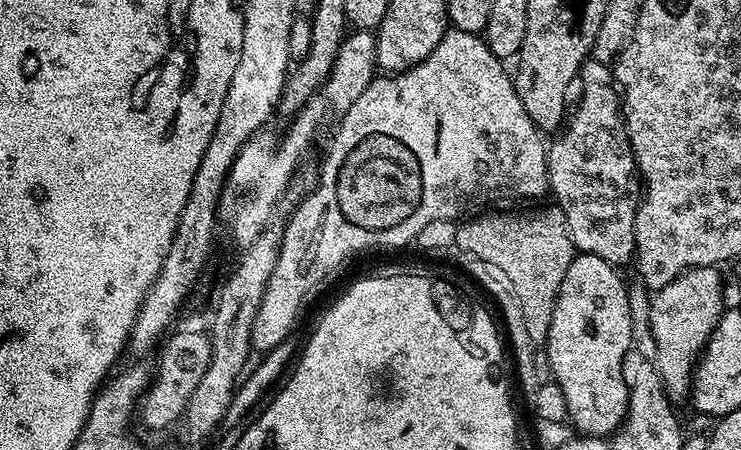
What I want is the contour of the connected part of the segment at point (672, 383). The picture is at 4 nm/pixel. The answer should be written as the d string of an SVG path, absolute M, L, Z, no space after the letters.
M715 267L687 268L662 290L651 293L650 326L656 347L656 365L668 399L679 402L692 391L692 373L714 326L724 315L724 284Z

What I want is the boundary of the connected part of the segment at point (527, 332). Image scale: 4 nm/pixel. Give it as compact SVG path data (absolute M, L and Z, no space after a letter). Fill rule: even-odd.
M555 206L540 208L537 212L492 212L489 216L479 216L465 219L457 227L454 248L457 253L472 261L468 276L473 281L476 280L496 300L514 346L514 360L520 380L519 389L522 394L532 396L534 390L551 381L546 351L550 318L554 302L558 298L558 290L562 286L562 278L566 278L566 270L570 270L570 262L574 255L572 239L568 237L568 223L562 210Z

